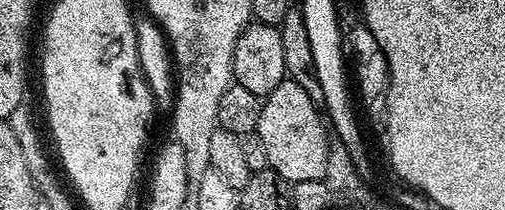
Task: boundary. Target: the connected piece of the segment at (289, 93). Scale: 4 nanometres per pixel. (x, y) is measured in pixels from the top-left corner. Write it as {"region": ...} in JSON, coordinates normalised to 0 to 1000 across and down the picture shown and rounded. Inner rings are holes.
{"region":[[[572,371],[558,381],[554,410],[547,410],[547,429],[539,429],[521,471],[507,638],[515,676],[523,676],[533,795],[576,881],[648,852],[653,686],[646,671],[646,629],[650,648],[650,610],[632,500],[622,495],[618,467],[610,467],[610,448]]]}

